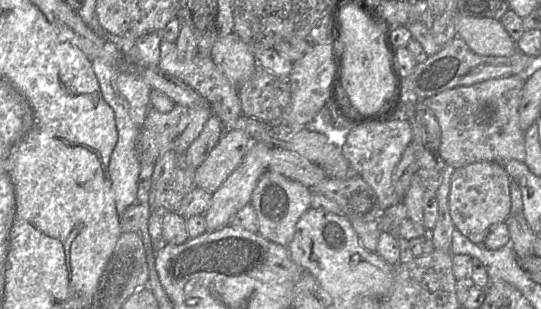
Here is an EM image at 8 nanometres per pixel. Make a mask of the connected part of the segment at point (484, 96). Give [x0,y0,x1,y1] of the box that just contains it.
[416,75,525,169]

